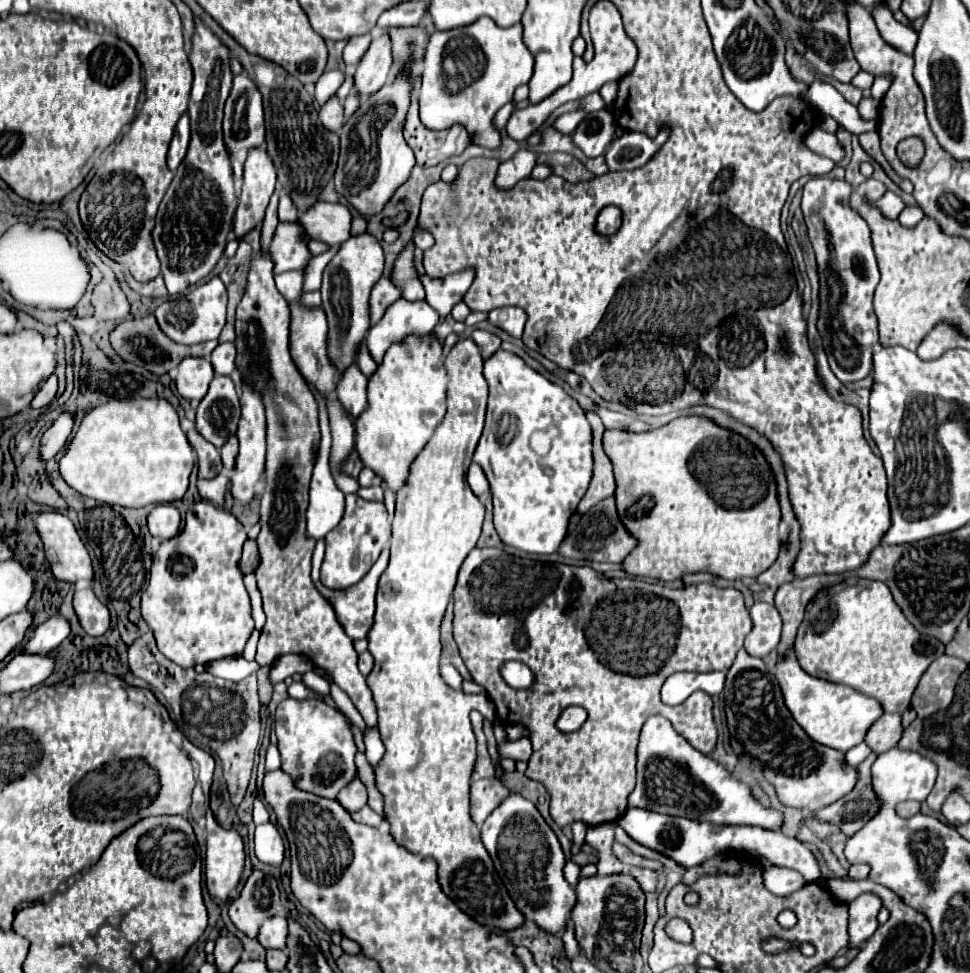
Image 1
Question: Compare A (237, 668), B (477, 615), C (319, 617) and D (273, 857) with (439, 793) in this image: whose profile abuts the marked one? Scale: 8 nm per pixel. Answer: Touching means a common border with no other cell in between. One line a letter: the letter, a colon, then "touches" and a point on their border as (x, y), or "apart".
A: apart
B: touches (459, 570)
C: touches (372, 700)
D: apart

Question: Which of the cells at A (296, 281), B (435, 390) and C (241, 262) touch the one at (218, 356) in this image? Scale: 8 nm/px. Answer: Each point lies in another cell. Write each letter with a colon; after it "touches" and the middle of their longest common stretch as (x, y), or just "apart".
A: apart
B: apart
C: touches (225, 342)

